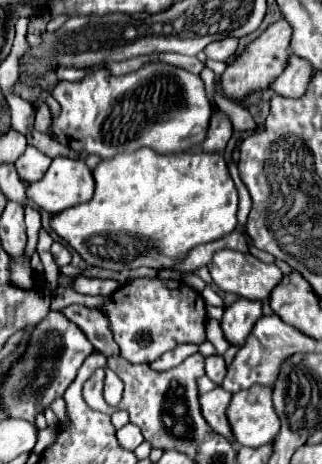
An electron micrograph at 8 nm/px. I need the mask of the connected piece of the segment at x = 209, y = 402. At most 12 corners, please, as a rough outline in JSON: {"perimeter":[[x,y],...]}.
{"perimeter":[[223,387],[199,397],[201,411],[213,431],[231,437],[227,405],[231,393]]}

